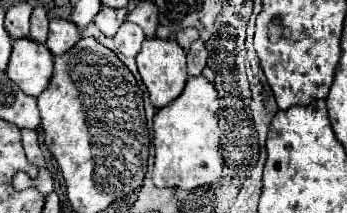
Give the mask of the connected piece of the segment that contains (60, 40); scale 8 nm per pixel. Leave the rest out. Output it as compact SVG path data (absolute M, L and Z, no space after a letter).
M52 19L46 47L50 49L52 55L60 55L60 53L68 51L80 37L82 35L80 35L78 27L72 21L68 21L68 19Z

